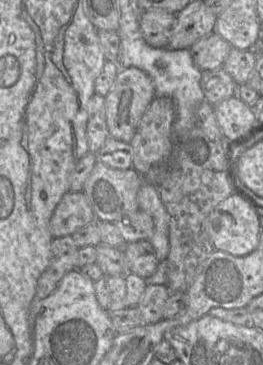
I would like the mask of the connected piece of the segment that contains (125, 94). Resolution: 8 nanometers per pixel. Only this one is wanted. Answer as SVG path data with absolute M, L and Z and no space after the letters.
M136 67L121 68L105 98L110 138L130 142L156 92L150 77Z

